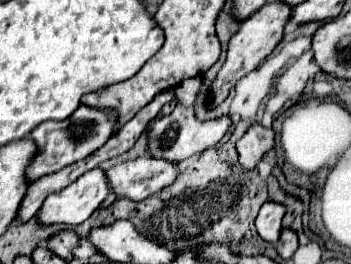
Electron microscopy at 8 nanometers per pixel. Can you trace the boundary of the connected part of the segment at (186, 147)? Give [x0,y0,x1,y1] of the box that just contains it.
[149,77,231,163]

